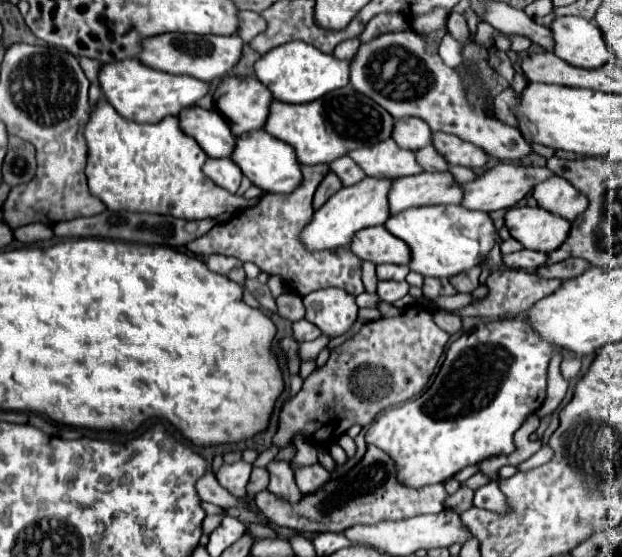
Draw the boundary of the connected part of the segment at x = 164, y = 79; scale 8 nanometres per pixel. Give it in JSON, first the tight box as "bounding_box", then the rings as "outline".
{"bounding_box":[98,59,208,123],"outline":[[[122,59],[116,63],[106,63],[98,71],[100,89],[106,101],[126,119],[144,123],[158,123],[168,115],[178,115],[184,107],[194,105],[208,91],[208,83],[198,81],[188,75],[170,75],[142,65],[138,59]]]}

